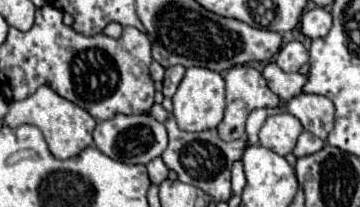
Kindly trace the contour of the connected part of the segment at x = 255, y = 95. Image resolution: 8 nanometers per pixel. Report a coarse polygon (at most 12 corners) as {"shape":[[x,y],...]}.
{"shape":[[244,64],[224,74],[222,140],[244,138],[252,110],[278,106],[262,74]]}

